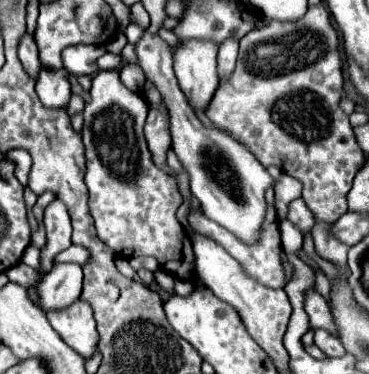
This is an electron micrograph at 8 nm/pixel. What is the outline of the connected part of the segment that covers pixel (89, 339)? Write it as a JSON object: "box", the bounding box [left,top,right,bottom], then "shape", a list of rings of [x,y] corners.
{"box":[47,298,99,358],"shape":[[[77,298],[73,304],[61,310],[47,312],[47,320],[53,330],[63,338],[67,346],[79,352],[83,358],[89,358],[97,346],[99,334],[95,330],[93,310],[87,300]]]}

